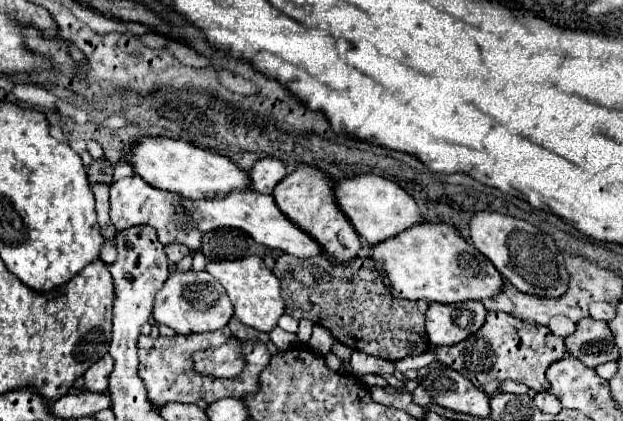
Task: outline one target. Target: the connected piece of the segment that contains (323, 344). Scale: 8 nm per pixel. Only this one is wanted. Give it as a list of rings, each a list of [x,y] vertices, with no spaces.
[[[316,325],[310,340],[306,343],[309,350],[319,356],[325,356],[331,351],[332,345],[336,342],[332,334],[326,328]]]

